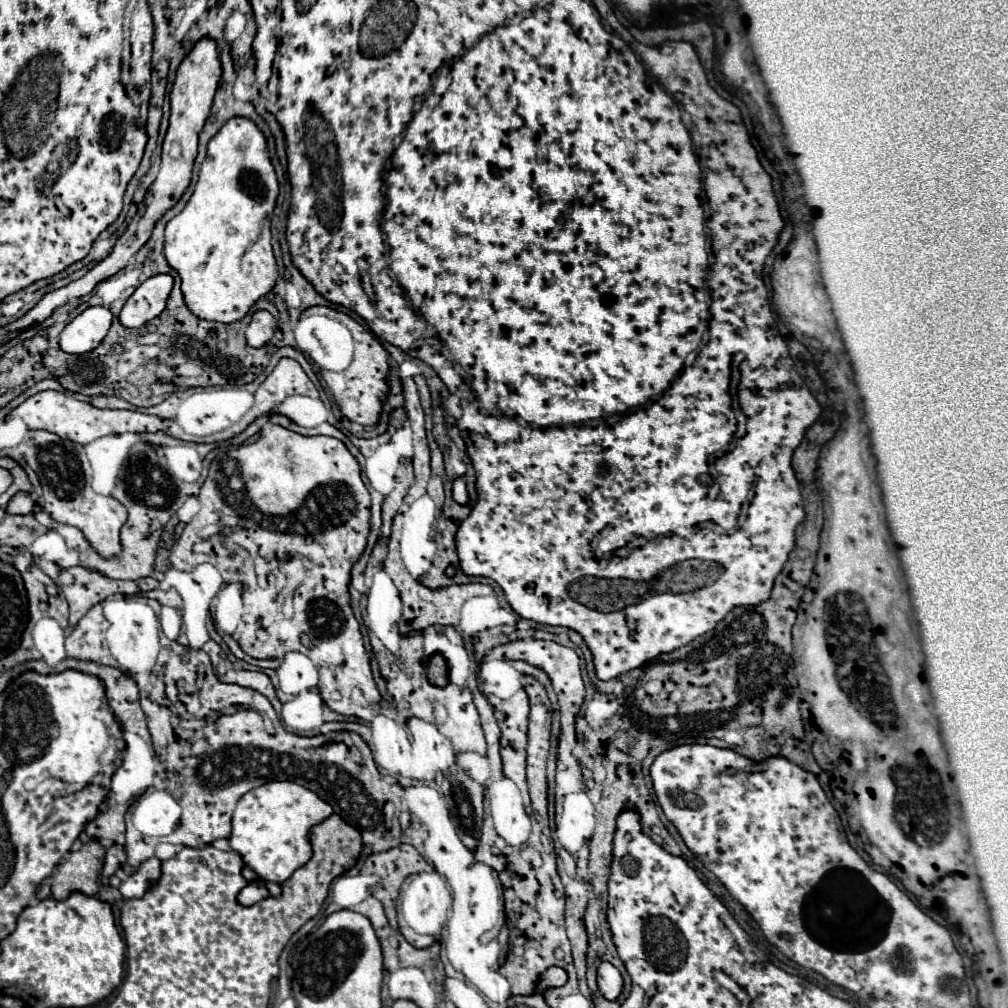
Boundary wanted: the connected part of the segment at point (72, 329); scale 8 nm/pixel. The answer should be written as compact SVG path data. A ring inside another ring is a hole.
M88 307L78 317L74 317L60 333L60 349L72 355L94 351L106 337L110 323L112 313L108 311L108 307Z

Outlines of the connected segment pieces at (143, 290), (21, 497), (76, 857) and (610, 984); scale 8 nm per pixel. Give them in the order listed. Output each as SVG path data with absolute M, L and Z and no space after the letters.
M154 275L146 279L124 303L120 311L120 323L124 327L142 327L150 319L158 317L168 301L172 289L172 277L170 275Z
M16 493L10 503L8 503L8 509L6 509L10 515L28 515L28 513L34 513L34 501L28 493Z
M90 839L82 845L80 851L72 851L64 863L60 863L54 871L52 897L62 901L72 893L96 895L98 879L104 865L104 849L96 839Z
M602 961L598 967L598 987L600 987L600 993L610 1001L614 1001L622 991L622 975L608 961Z

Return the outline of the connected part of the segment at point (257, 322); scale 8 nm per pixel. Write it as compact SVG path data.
M256 311L246 329L246 341L250 347L264 347L274 335L276 319L268 311Z

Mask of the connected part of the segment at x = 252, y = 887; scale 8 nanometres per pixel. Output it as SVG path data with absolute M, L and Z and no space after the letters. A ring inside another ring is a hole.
M292 781L264 783L240 799L232 817L230 845L242 855L244 863L260 875L260 881L252 881L240 891L238 899L242 905L254 905L268 897L264 881L286 881L312 857L308 831L312 825L322 823L328 815L332 815L332 807L328 807L328 803L324 803L316 793Z

